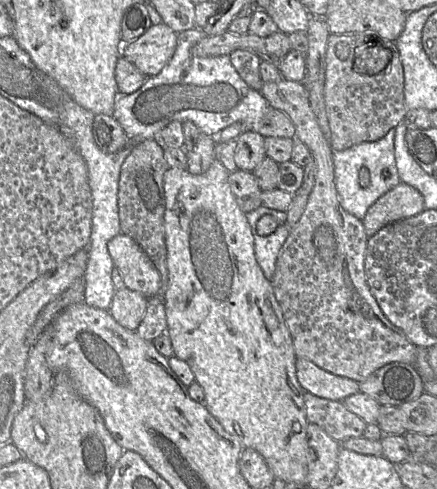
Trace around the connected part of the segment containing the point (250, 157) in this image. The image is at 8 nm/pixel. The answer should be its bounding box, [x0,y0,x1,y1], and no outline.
[234,130,266,172]

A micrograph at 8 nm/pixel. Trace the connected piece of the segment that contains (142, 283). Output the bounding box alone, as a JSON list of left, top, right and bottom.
[107,233,161,298]

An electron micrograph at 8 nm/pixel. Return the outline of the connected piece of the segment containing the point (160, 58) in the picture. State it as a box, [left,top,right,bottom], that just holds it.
[121,22,178,77]

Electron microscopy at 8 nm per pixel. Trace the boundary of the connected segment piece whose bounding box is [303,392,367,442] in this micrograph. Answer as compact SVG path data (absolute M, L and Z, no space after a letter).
M305 392L304 403L308 422L323 428L333 439L341 442L349 437L362 437L367 423L348 410L342 401L331 400Z

